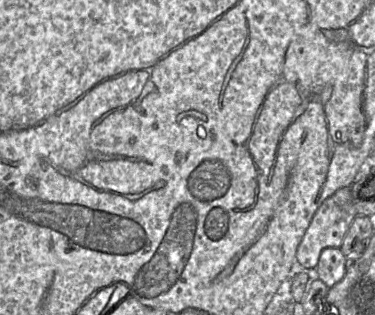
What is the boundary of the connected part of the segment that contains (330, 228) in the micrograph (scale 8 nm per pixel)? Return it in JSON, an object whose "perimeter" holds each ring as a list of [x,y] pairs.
{"perimeter":[[[350,187],[337,190],[315,212],[296,252],[296,260],[305,269],[314,269],[323,249],[340,248],[357,216]]]}

